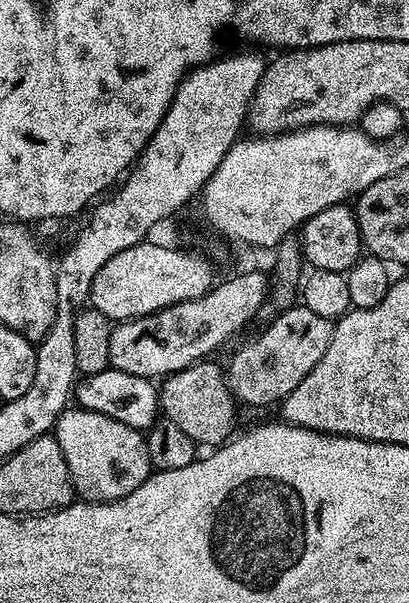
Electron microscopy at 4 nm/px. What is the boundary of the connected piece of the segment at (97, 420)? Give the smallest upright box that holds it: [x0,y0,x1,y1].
[54,407,153,501]

